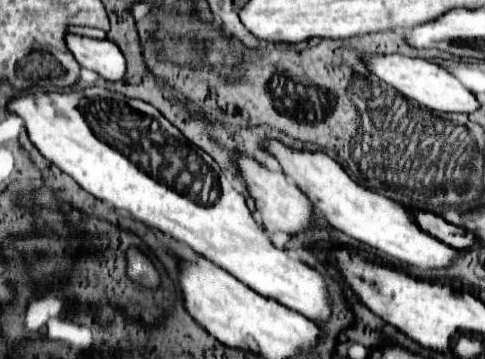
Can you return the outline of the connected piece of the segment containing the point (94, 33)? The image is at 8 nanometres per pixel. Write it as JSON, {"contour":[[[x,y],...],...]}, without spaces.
{"contour":[[[71,26],[69,27],[69,30],[72,33],[83,35],[83,36],[88,36],[92,38],[98,38],[98,39],[106,38],[106,32],[98,28]]]}

